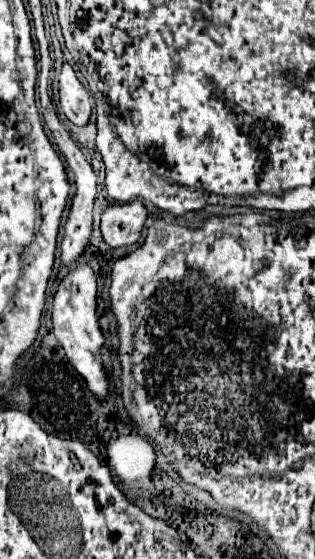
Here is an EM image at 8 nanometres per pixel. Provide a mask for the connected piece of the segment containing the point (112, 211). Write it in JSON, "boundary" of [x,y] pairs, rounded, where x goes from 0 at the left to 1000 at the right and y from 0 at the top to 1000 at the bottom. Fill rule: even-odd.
{"boundary":[[[441,358],[346,369],[327,379],[317,395],[327,429],[352,444],[429,436],[448,422],[460,394],[467,394],[467,376]]]}

